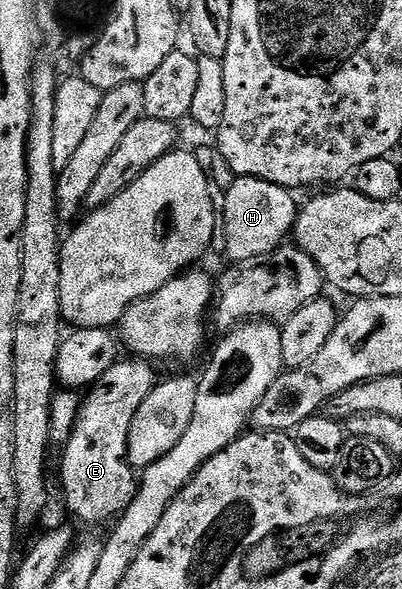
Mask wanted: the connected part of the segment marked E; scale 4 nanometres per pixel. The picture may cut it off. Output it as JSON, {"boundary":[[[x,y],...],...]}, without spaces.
{"boundary":[[[128,356],[109,368],[83,395],[72,435],[63,443],[60,486],[69,512],[88,526],[119,519],[136,495],[138,478],[128,462],[130,424],[134,424],[138,408],[156,387],[158,375],[152,366],[151,361]]]}

